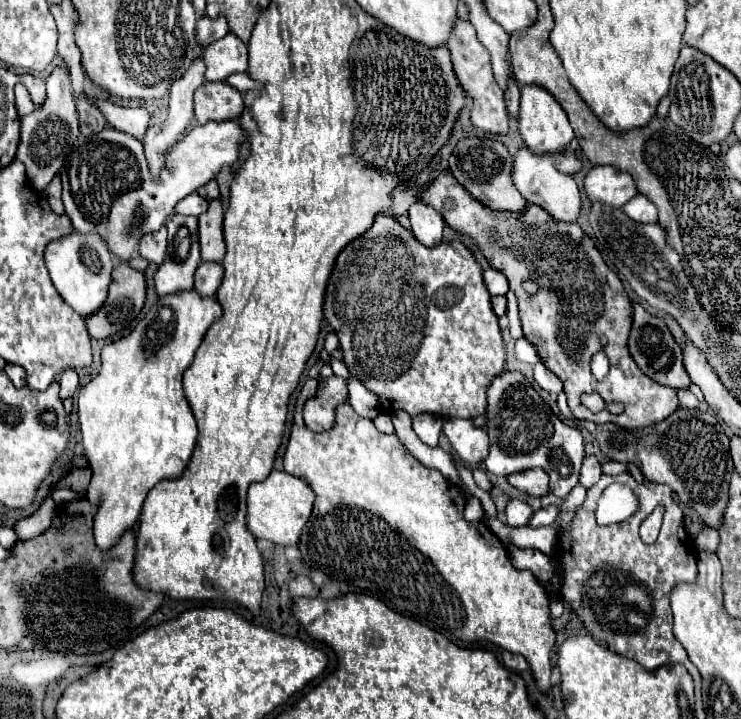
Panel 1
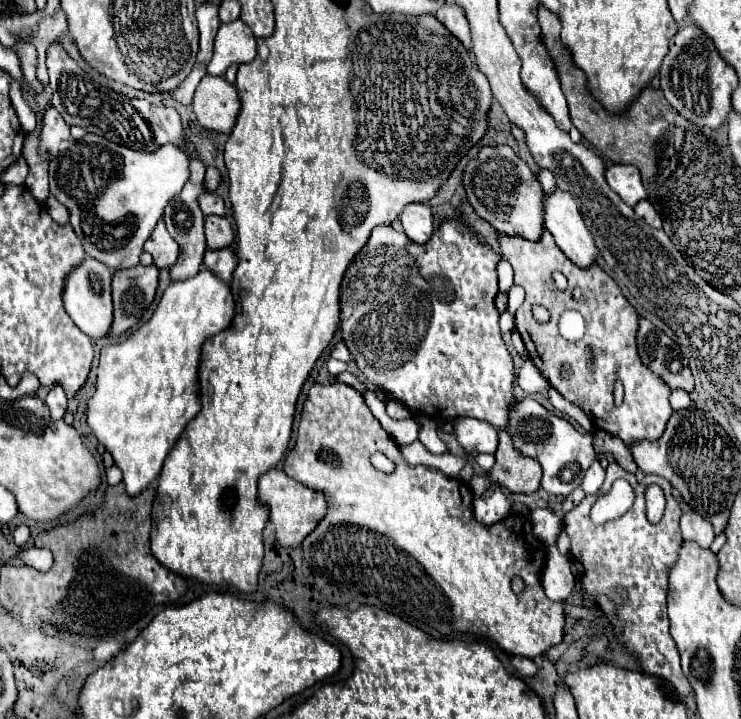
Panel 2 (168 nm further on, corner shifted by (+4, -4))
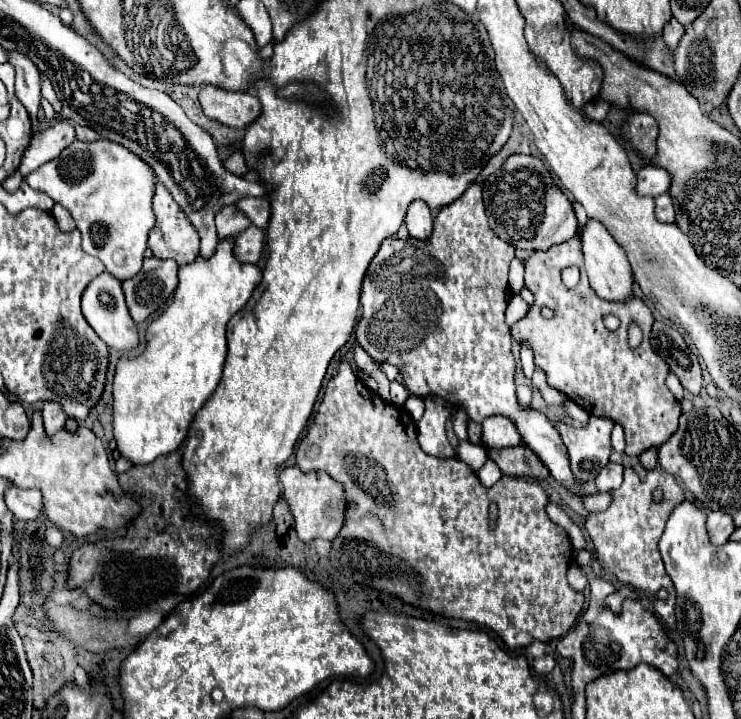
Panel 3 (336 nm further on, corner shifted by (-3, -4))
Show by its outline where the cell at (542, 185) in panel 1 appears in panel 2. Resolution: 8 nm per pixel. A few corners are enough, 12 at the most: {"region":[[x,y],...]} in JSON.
{"region":[[544,193],[544,225],[578,267],[598,249],[570,193]]}

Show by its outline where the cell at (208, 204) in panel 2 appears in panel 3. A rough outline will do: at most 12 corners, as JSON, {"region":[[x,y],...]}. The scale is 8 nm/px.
{"region":[[245,197],[235,203],[253,225],[265,229],[271,215],[267,199]]}

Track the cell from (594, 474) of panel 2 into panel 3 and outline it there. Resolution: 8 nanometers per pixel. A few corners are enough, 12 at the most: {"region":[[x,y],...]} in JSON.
{"region":[[609,463],[597,475],[599,491],[617,489],[623,465]]}

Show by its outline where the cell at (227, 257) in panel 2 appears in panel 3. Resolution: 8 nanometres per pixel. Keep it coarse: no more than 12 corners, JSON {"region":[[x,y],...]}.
{"region":[[255,225],[237,235],[235,255],[257,263],[267,233]]}

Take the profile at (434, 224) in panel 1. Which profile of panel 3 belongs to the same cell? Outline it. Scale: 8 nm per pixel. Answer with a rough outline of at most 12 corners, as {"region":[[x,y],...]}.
{"region":[[423,201],[407,209],[405,225],[409,237],[427,239],[433,217]]}

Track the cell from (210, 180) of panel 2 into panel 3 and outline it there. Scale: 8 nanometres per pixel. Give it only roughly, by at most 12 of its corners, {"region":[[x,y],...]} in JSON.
{"region":[[243,151],[225,159],[231,173],[243,177],[249,171]]}

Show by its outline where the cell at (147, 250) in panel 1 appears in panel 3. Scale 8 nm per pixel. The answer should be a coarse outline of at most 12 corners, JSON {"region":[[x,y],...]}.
{"region":[[155,181],[157,259],[187,265],[199,255],[199,233],[161,181]]}

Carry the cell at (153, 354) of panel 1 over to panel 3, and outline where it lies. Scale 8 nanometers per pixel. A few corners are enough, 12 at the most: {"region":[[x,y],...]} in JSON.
{"region":[[235,237],[179,269],[147,349],[121,359],[113,433],[133,465],[187,437],[225,331],[261,283]]}

